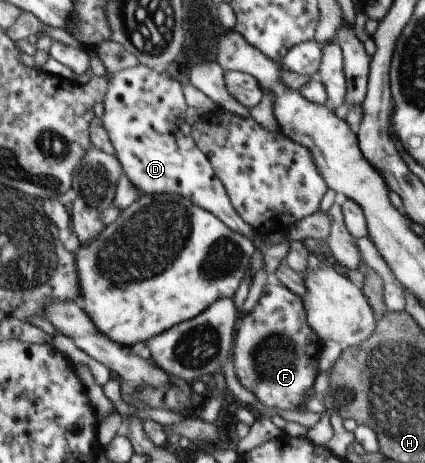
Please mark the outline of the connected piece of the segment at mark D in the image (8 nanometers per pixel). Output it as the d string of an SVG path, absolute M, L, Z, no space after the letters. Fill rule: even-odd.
M138 64L110 76L103 105L103 124L114 144L114 154L142 194L179 195L219 217L233 232L260 239L260 233L237 214L206 154L192 141L190 125L184 119L186 103L182 89L174 79Z

